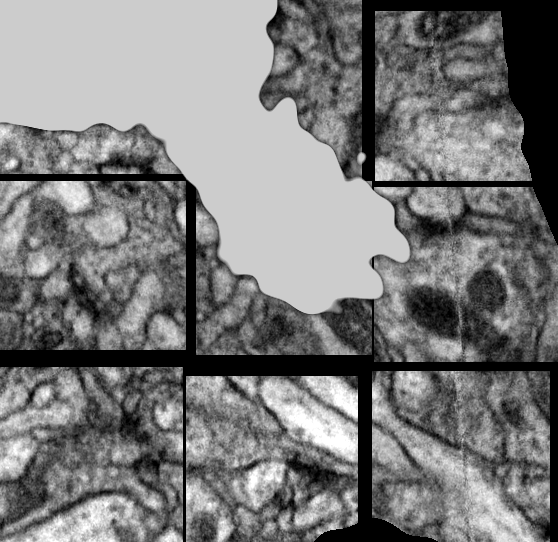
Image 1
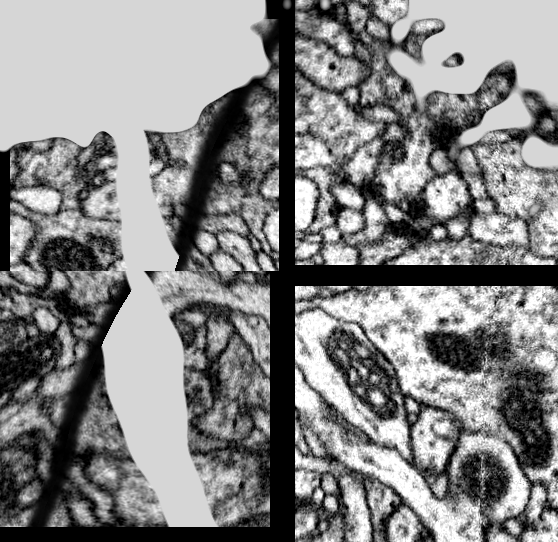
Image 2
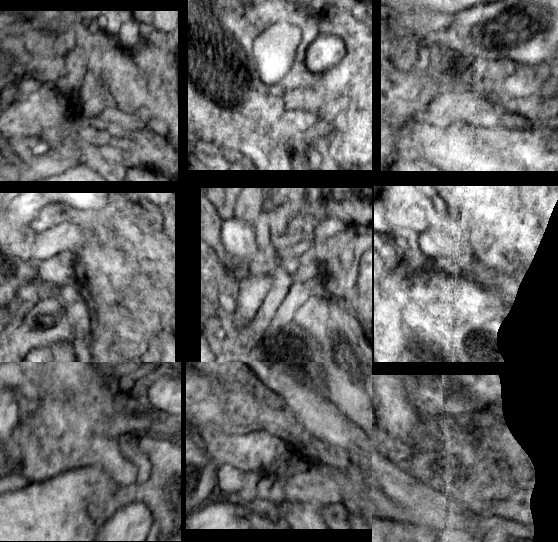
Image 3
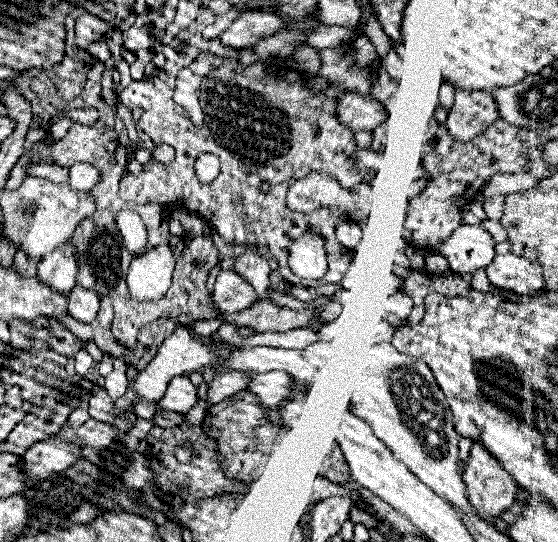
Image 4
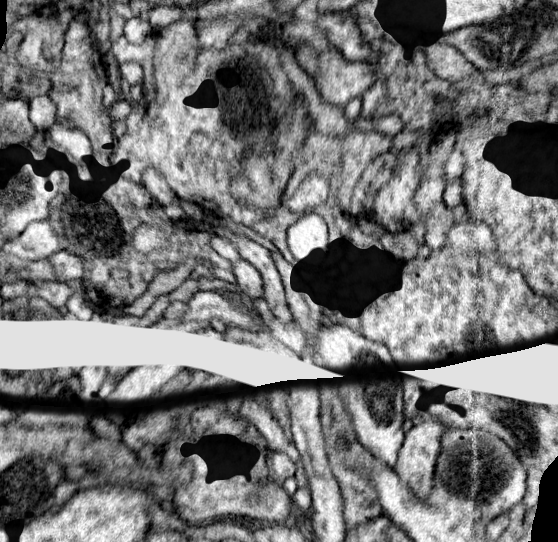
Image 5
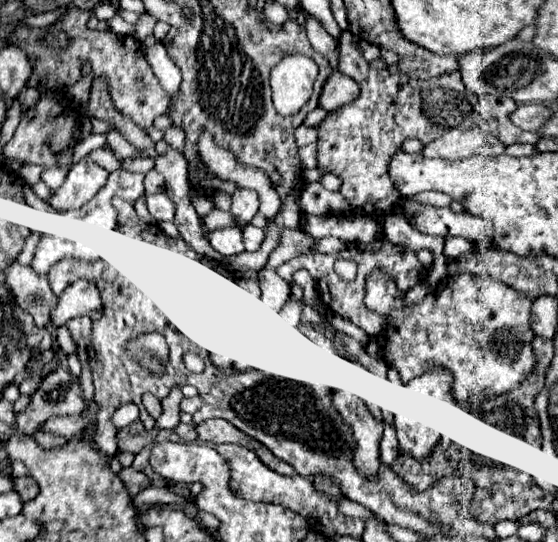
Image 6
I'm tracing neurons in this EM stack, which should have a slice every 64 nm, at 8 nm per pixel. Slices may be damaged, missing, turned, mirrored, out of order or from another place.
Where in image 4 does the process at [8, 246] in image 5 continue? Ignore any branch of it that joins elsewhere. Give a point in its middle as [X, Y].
[61, 269]

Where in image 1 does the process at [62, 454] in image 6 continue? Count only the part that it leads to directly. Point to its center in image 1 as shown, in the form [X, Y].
[84, 467]

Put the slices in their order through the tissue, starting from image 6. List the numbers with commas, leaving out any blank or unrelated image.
6, 3, 1, 4, 2, 5

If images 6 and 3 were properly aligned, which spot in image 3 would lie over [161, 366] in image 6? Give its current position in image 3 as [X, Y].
[169, 307]

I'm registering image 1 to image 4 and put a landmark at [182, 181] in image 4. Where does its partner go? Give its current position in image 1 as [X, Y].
[115, 140]

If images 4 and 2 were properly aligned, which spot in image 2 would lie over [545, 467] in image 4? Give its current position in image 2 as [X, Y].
[496, 411]

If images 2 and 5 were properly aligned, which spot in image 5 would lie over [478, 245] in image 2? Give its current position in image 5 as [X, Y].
[452, 261]

